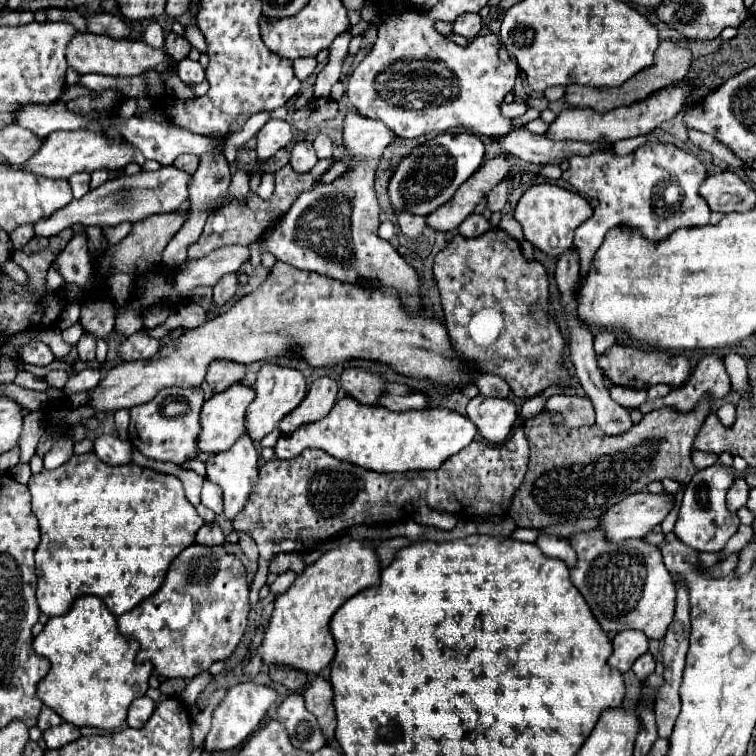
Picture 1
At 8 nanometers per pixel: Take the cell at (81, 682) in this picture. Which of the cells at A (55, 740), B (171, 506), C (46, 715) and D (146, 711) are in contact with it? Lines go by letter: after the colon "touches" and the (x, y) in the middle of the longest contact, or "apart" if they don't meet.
A: touches (71, 724)
B: touches (85, 595)
C: touches (54, 711)
D: touches (130, 704)

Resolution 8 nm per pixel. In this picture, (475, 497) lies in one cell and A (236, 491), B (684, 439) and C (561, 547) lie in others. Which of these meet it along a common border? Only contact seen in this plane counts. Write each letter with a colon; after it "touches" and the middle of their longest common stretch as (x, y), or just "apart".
A: touches (253, 490)
B: touches (526, 466)
C: apart

